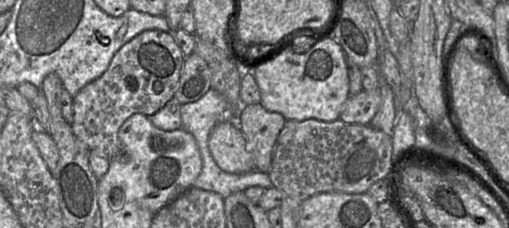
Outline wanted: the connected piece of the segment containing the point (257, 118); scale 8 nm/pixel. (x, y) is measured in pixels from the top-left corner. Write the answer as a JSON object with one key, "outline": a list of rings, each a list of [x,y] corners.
{"outline":[[[260,103],[246,105],[241,112],[238,126],[246,139],[255,170],[269,172],[274,146],[285,122],[283,115],[266,110]]]}

